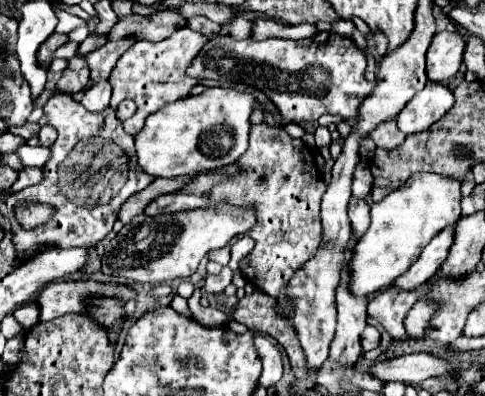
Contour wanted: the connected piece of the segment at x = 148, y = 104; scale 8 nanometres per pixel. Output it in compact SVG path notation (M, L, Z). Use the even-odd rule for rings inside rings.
M180 28L176 34L170 34L168 38L160 42L141 40L135 42L128 52L124 52L124 58L116 62L112 74L108 76L108 82L112 86L112 98L110 108L116 108L124 98L130 98L136 102L136 116L128 118L124 122L124 128L128 134L138 134L144 126L144 120L160 110L164 104L176 102L180 98L186 98L190 90L198 84L196 78L190 78L186 74L186 68L196 58L196 54L204 48L208 38L200 32L194 32L190 28Z

